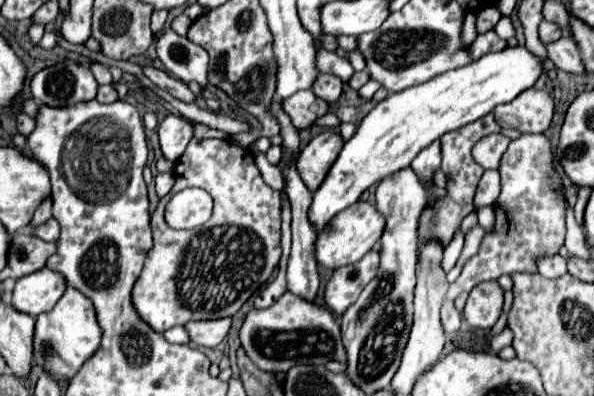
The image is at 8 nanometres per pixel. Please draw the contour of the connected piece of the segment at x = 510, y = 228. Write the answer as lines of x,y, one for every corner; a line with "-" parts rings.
523,134
513,140
501,158
501,194
495,208
495,226
485,234
479,252
463,266
461,276
449,286
445,298
455,300
461,292
471,292
473,286
497,280
501,274
537,272
537,260
553,256
565,242
565,212
567,198
561,174
553,164
553,148
545,134

